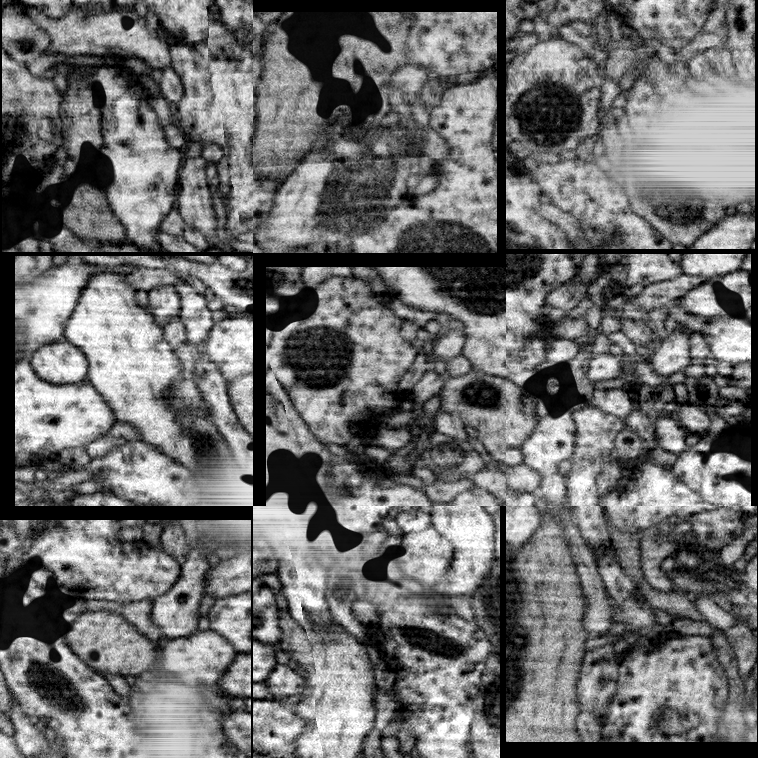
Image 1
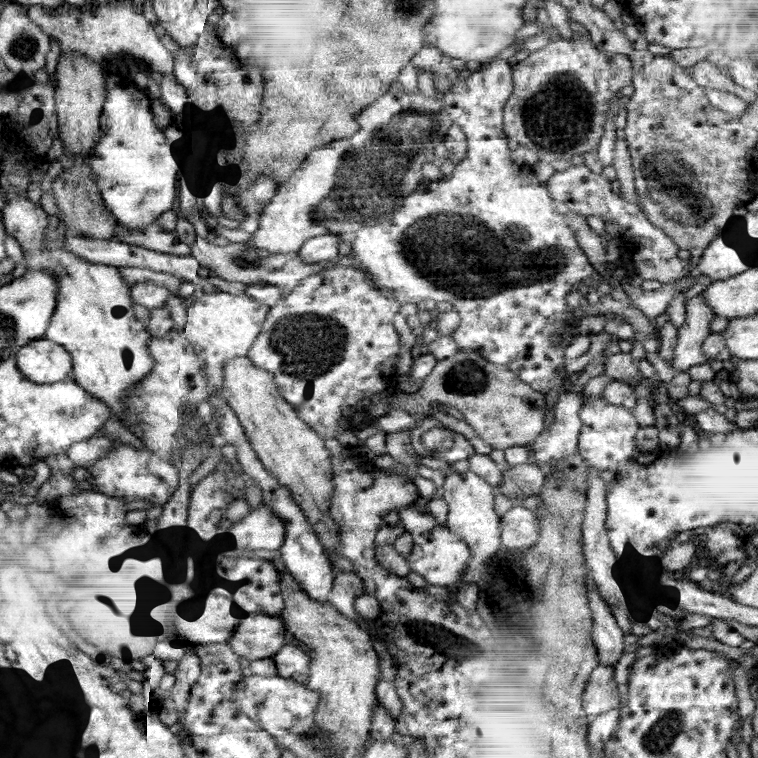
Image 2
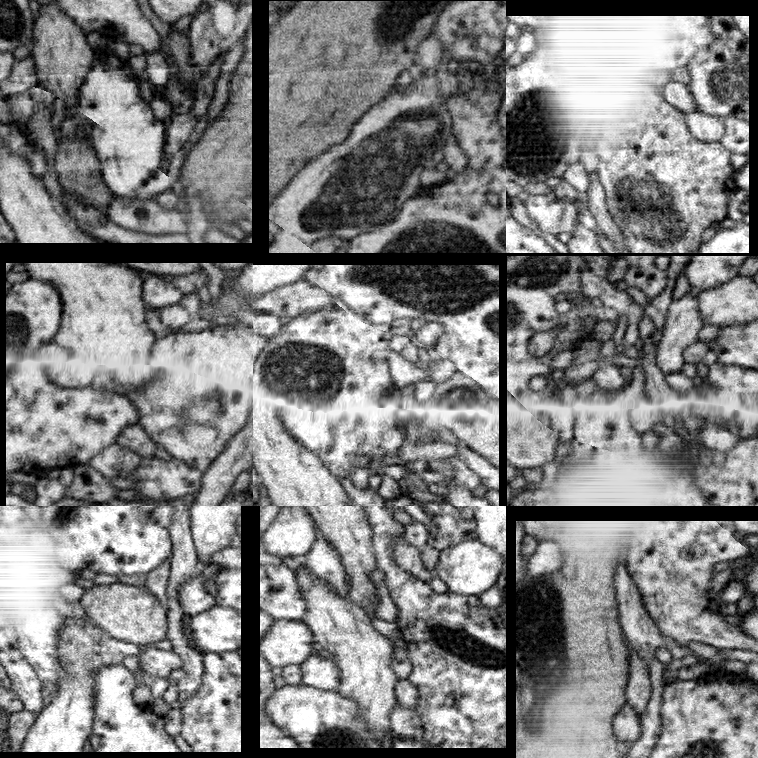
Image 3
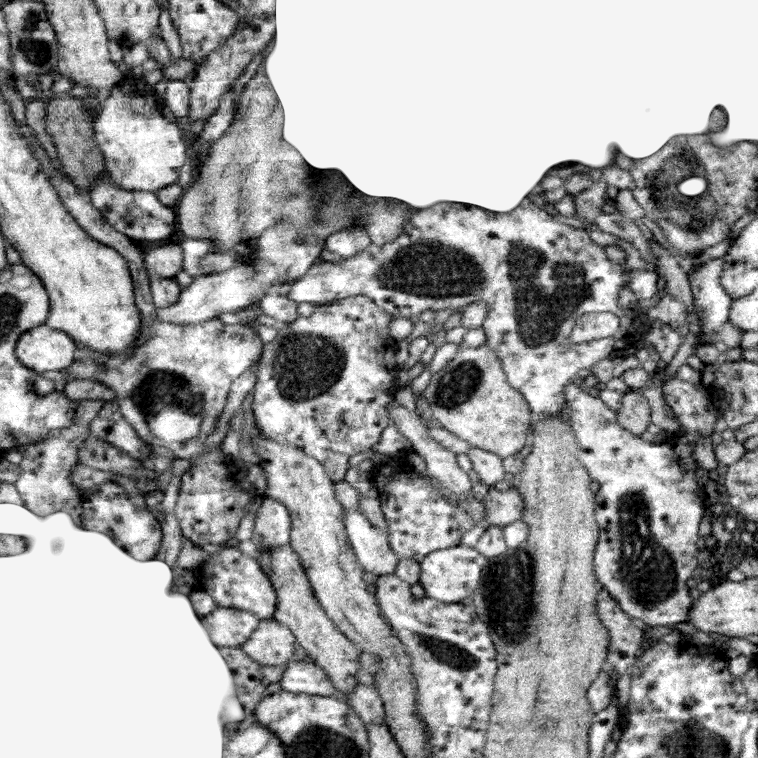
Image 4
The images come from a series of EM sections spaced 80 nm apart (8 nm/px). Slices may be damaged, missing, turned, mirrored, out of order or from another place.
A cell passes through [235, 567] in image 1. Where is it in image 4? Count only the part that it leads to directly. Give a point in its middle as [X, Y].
[273, 529]

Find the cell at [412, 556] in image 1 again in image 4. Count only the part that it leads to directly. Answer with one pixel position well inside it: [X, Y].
[450, 576]

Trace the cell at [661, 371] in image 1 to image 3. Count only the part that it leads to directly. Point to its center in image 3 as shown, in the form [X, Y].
[684, 321]

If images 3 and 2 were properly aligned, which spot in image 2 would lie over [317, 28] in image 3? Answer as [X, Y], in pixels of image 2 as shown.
[320, 22]

